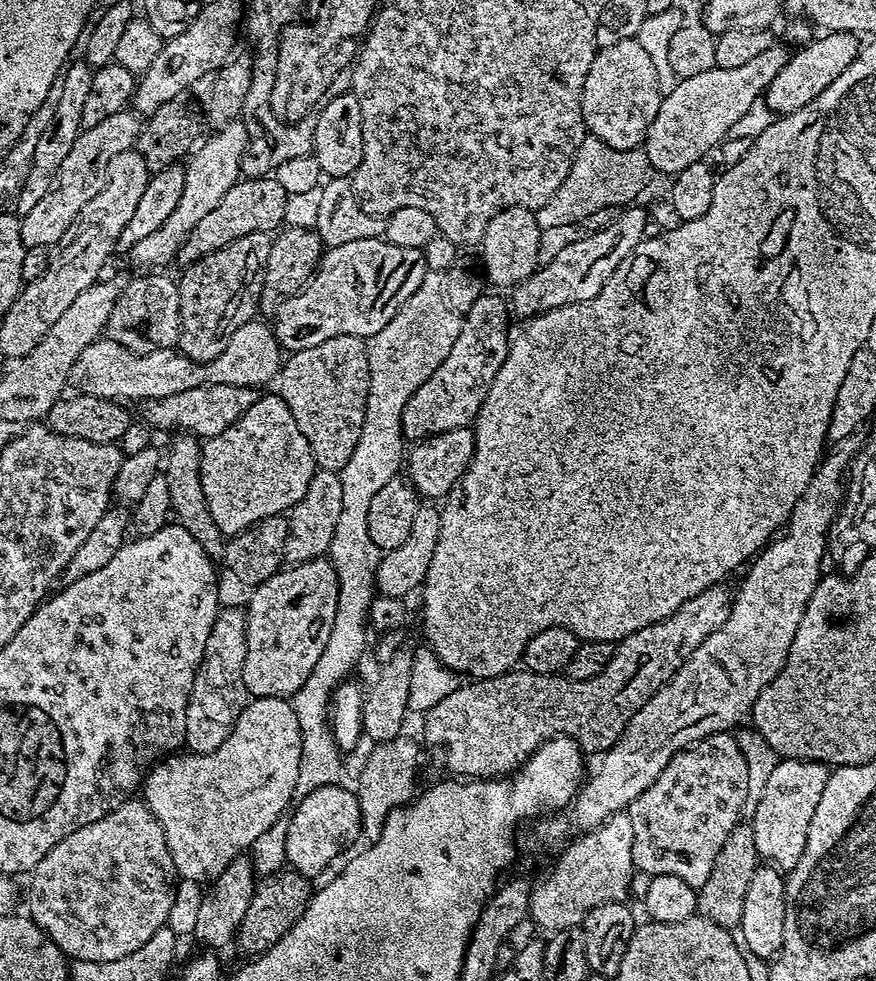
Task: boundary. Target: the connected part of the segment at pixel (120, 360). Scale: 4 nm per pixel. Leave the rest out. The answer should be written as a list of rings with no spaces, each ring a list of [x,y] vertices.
[[[252,318],[234,330],[234,334],[228,339],[226,350],[222,350],[222,354],[218,354],[218,358],[214,358],[208,364],[194,362],[172,348],[153,348],[141,354],[131,352],[117,340],[107,338],[95,340],[90,346],[86,346],[86,350],[82,350],[82,354],[78,354],[78,362],[74,362],[70,380],[73,385],[77,384],[80,387],[77,389],[85,396],[97,396],[121,402],[129,402],[128,400],[147,402],[161,400],[170,394],[178,394],[182,390],[194,390],[203,384],[233,384],[234,386],[259,389],[260,384],[268,384],[271,380],[273,383],[277,379],[281,363],[282,349],[276,340],[275,331],[269,325],[267,328],[266,325],[259,324],[255,318]]]

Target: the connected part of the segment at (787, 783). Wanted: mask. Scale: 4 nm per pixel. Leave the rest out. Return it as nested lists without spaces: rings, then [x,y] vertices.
[[[781,759],[773,763],[768,779],[763,781],[764,793],[756,804],[756,813],[750,819],[750,827],[756,838],[756,852],[764,856],[769,865],[789,870],[809,851],[808,834],[812,827],[818,802],[822,802],[823,791],[830,775],[827,764],[816,760]]]

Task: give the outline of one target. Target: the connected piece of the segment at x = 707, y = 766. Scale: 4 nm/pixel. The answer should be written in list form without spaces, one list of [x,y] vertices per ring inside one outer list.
[[[731,731],[710,734],[684,749],[626,810],[634,826],[634,858],[648,878],[674,874],[693,886],[705,884],[730,834],[741,823],[754,781],[739,739]]]

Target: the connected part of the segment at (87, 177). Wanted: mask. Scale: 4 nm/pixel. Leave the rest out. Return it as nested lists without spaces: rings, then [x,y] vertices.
[[[125,110],[110,114],[110,118],[98,122],[98,126],[90,126],[81,131],[80,137],[70,149],[70,154],[62,158],[62,166],[46,198],[42,198],[42,202],[38,202],[38,206],[34,206],[34,210],[30,210],[30,214],[21,219],[20,233],[25,249],[34,246],[51,249],[71,233],[72,225],[76,223],[82,206],[86,206],[86,202],[90,202],[90,198],[94,198],[94,194],[102,190],[110,158],[114,158],[114,154],[129,151],[137,143],[141,127],[137,113]]]

